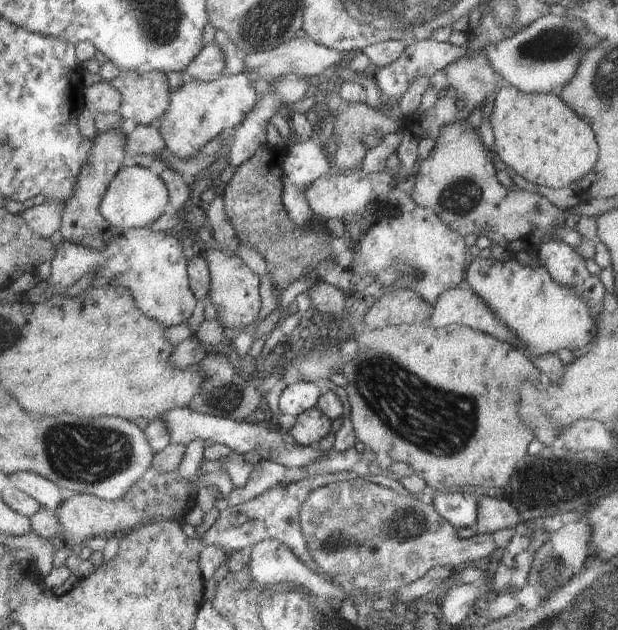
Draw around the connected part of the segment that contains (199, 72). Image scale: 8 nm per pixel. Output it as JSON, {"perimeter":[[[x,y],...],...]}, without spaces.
{"perimeter":[[[213,42],[202,49],[199,57],[193,60],[185,69],[195,78],[195,81],[212,82],[217,80],[225,69],[225,55]]]}

